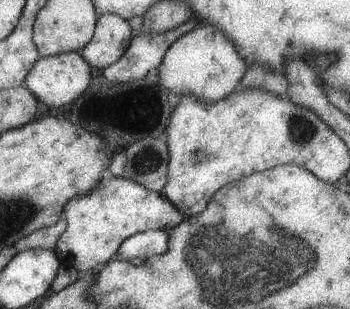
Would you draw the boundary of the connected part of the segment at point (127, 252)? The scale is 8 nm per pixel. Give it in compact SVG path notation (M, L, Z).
M147 230L126 237L117 247L116 254L125 262L131 259L149 259L165 253L168 242L168 230Z

